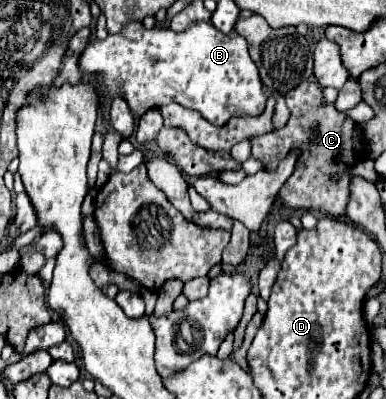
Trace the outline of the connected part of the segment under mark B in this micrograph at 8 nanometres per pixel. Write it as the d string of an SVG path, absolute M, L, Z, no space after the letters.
M210 21L191 24L179 33L157 26L145 30L141 22L131 22L119 34L109 34L105 40L89 40L81 54L81 72L103 74L107 96L115 98L119 92L139 116L151 108L177 102L185 108L195 108L211 124L223 126L233 116L261 114L267 100L245 38L225 35Z

